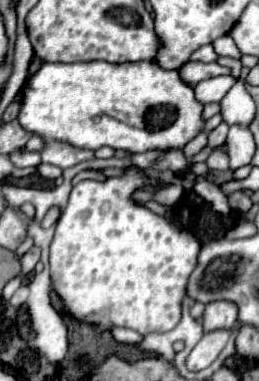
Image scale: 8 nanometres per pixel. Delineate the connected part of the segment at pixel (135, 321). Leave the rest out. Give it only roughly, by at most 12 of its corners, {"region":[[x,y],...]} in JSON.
{"region":[[146,176],[82,180],[50,246],[76,320],[172,330],[192,212],[136,206]]}

